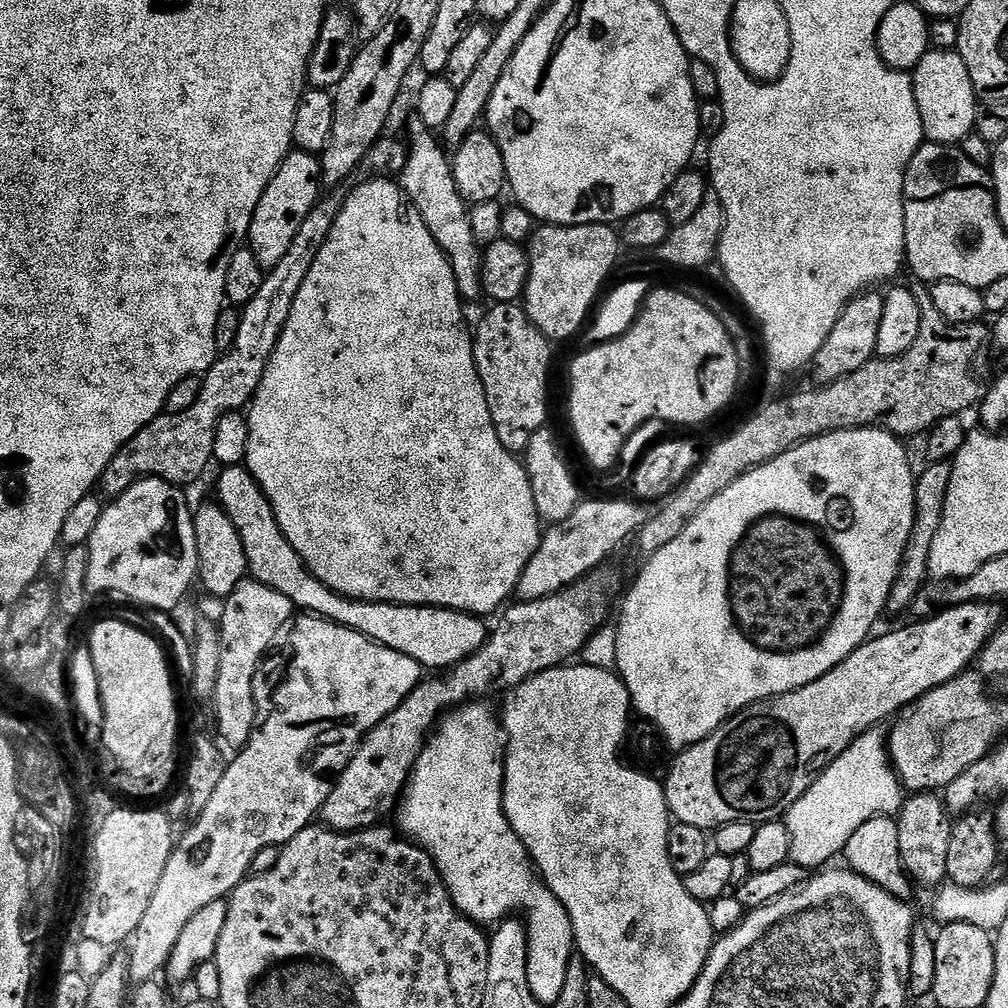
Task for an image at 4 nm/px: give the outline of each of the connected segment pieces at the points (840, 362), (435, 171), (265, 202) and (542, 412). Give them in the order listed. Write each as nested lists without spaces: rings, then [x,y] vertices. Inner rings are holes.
[[[868,290],[855,296],[842,310],[838,322],[834,322],[834,330],[830,330],[822,350],[818,350],[810,368],[810,372],[816,375],[817,385],[832,384],[838,378],[846,378],[846,374],[854,374],[854,370],[866,366],[866,362],[870,362],[876,356],[878,329],[882,327],[884,309],[884,296],[876,292],[879,291]]]
[[[412,118],[408,124],[408,132],[412,137],[406,140],[408,157],[404,168],[398,173],[398,183],[408,197],[408,203],[418,210],[422,222],[426,222],[426,230],[430,230],[434,242],[438,242],[438,246],[446,254],[454,270],[461,297],[465,301],[481,299],[484,291],[480,277],[482,248],[476,243],[474,230],[470,230],[470,205],[464,201],[462,194],[458,194],[458,182],[454,182],[449,153],[437,137],[437,141],[432,137],[435,135],[419,118]]]
[[[299,150],[289,152],[282,166],[278,166],[270,186],[266,186],[258,202],[258,210],[254,210],[248,227],[246,244],[251,248],[254,258],[258,258],[258,266],[267,270],[282,262],[286,250],[290,250],[290,242],[294,242],[298,230],[302,230],[302,222],[306,222],[306,214],[314,210],[316,201],[321,195],[322,177],[319,159],[310,152]]]
[[[493,303],[491,307],[474,328],[474,362],[486,390],[494,430],[498,430],[498,442],[510,453],[524,454],[534,434],[549,423],[548,367],[552,364],[553,345],[534,326],[523,303]]]

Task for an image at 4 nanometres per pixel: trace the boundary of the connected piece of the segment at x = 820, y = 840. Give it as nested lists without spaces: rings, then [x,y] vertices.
[[[864,733],[816,777],[810,790],[786,813],[791,863],[816,870],[835,861],[832,859],[843,853],[850,836],[863,823],[875,816],[895,817],[905,801],[906,789],[890,763],[885,733]]]

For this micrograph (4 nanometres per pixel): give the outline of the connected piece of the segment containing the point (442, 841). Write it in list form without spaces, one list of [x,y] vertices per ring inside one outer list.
[[[469,702],[451,709],[429,735],[428,743],[421,750],[408,783],[404,785],[398,800],[399,831],[424,849],[436,863],[453,906],[463,916],[481,926],[495,926],[513,914],[522,914],[528,929],[528,985],[533,998],[541,1006],[554,1006],[562,994],[562,985],[566,983],[566,970],[574,955],[576,935],[572,933],[566,906],[558,902],[558,898],[538,875],[526,846],[504,813],[505,747],[501,717],[492,716],[488,702]]]

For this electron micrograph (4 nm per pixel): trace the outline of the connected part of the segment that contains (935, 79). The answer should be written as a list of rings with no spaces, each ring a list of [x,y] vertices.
[[[929,50],[911,73],[914,98],[918,102],[918,114],[922,114],[925,137],[933,144],[959,145],[976,127],[978,97],[976,88],[962,62],[960,53]]]

